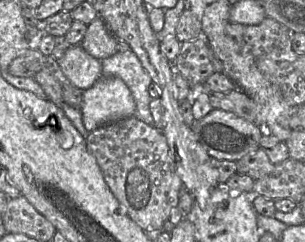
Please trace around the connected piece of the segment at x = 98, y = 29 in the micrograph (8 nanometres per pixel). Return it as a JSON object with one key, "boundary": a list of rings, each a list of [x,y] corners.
{"boundary":[[[100,17],[88,24],[80,45],[88,54],[99,60],[109,58],[117,52],[116,39]]]}

